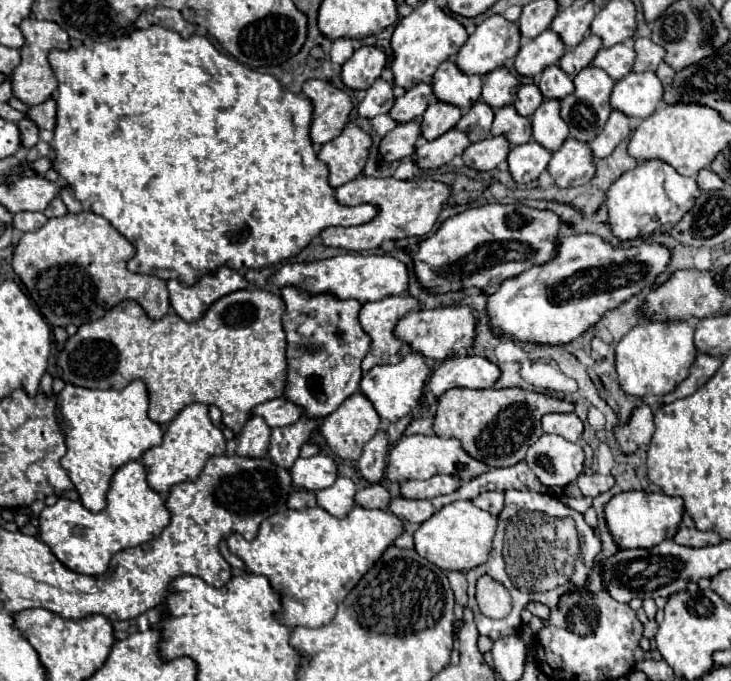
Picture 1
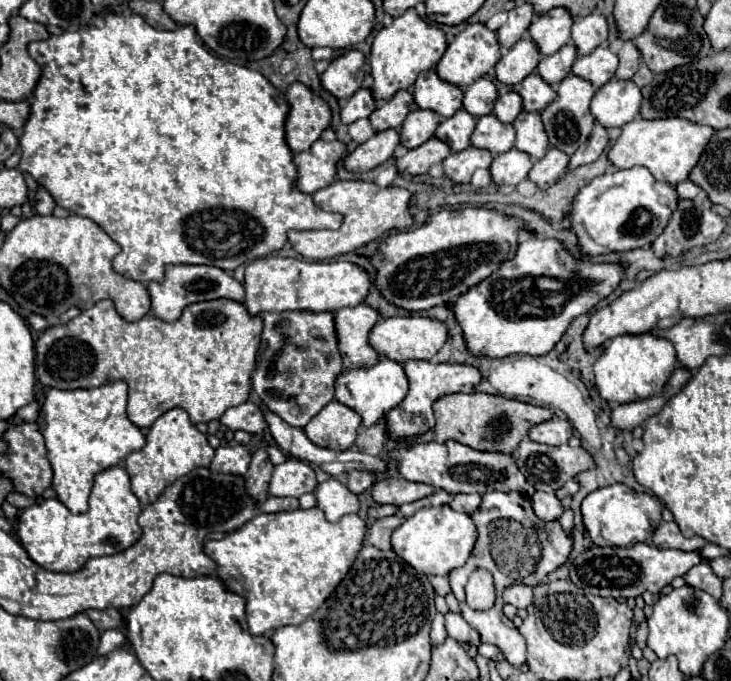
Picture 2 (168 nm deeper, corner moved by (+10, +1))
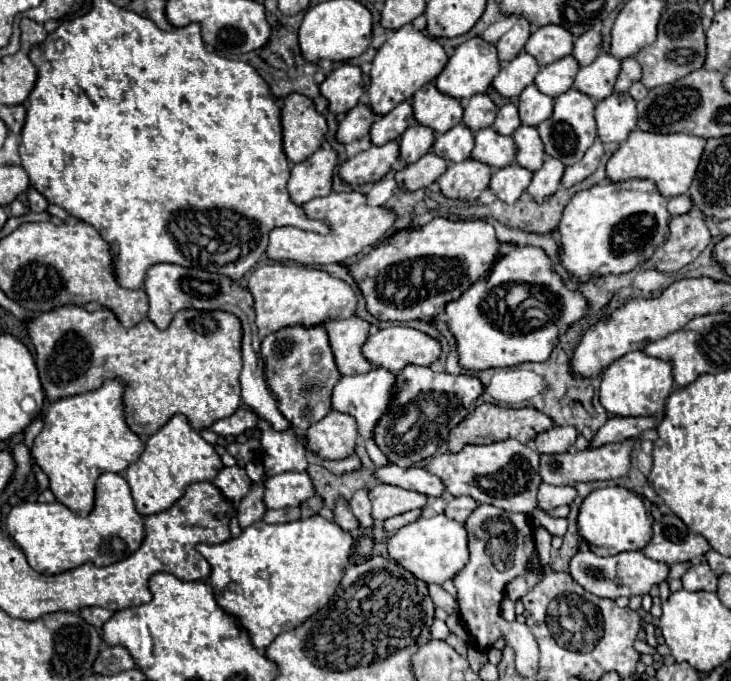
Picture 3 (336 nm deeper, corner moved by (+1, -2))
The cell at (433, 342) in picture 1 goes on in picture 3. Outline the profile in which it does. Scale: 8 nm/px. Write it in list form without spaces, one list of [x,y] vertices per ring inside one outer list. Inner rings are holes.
[[[389,326],[389,328],[381,328],[377,332],[373,332],[363,348],[361,348],[363,356],[379,368],[385,368],[393,374],[397,374],[399,370],[403,370],[407,364],[417,364],[417,366],[429,366],[433,364],[439,354],[441,354],[441,346],[427,334],[415,330],[415,328],[407,328],[407,326]]]

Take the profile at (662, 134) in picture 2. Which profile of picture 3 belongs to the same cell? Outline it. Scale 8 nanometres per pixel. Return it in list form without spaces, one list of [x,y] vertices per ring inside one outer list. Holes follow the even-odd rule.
[[[633,130],[625,142],[621,142],[619,150],[607,162],[607,178],[617,184],[625,180],[653,180],[659,194],[665,198],[687,194],[689,184],[697,172],[697,164],[701,152],[705,148],[705,140],[689,134],[653,134]]]

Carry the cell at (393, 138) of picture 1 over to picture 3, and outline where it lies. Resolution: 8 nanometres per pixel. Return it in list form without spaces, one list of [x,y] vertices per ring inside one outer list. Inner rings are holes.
[[[387,142],[383,146],[371,146],[369,150],[353,156],[351,160],[345,160],[339,166],[339,178],[351,186],[377,182],[391,170],[391,164],[397,158],[399,158],[397,142]]]

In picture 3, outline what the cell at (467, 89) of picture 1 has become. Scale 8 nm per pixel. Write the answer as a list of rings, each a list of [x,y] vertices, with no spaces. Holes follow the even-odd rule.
[[[427,84],[417,90],[411,106],[415,120],[423,126],[429,126],[435,134],[443,134],[461,124],[461,102],[439,92],[435,84]]]

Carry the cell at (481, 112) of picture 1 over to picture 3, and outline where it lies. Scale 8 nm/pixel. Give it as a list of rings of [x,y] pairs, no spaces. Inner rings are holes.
[[[457,124],[449,132],[435,138],[433,152],[447,162],[461,162],[471,156],[473,144],[473,132],[469,132],[469,128],[465,128],[463,124]]]

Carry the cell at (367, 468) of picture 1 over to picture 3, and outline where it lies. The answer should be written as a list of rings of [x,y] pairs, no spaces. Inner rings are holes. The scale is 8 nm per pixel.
[[[359,490],[355,492],[355,496],[351,498],[351,512],[353,516],[359,520],[359,526],[363,528],[371,528],[373,526],[373,518],[371,518],[371,500],[367,496],[367,490]]]

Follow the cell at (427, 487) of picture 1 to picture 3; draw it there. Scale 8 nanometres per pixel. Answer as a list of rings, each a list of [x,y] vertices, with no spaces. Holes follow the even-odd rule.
[[[377,484],[375,488],[371,488],[369,500],[373,504],[373,520],[377,522],[385,522],[387,518],[423,508],[427,504],[427,496],[391,484]]]

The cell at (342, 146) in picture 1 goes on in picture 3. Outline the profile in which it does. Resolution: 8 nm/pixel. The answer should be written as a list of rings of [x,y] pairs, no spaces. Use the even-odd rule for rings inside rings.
[[[319,148],[307,160],[291,168],[291,178],[287,182],[289,198],[297,206],[331,194],[333,170],[337,164],[337,152],[331,148]]]

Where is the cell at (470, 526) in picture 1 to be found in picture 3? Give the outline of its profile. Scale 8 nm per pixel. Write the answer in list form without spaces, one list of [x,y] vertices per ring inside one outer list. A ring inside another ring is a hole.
[[[445,514],[433,516],[429,520],[417,518],[413,524],[399,528],[387,540],[387,552],[391,560],[395,560],[401,568],[409,570],[417,580],[423,580],[427,584],[443,584],[469,562],[465,526],[457,524],[455,520],[449,520]]]

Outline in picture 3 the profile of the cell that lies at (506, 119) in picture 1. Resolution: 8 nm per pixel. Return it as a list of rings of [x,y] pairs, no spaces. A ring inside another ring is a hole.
[[[483,128],[481,132],[475,132],[475,148],[471,152],[471,158],[477,162],[483,162],[491,168],[503,168],[513,162],[515,156],[515,144],[511,136],[501,136],[493,132],[493,128]]]

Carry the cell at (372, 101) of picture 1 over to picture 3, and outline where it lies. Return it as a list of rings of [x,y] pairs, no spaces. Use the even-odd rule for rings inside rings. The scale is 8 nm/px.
[[[357,104],[355,108],[351,108],[345,118],[339,122],[339,130],[337,130],[337,142],[341,144],[349,144],[355,142],[363,136],[369,134],[369,128],[373,124],[375,114],[369,110],[369,106],[361,106]]]

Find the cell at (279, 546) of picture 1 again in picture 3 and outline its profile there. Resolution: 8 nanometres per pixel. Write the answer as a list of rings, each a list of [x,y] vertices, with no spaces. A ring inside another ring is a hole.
[[[311,516],[307,520],[295,520],[289,524],[265,524],[257,522],[245,528],[237,538],[231,538],[223,544],[199,544],[197,550],[209,562],[211,572],[207,584],[213,588],[217,604],[231,616],[237,616],[237,624],[249,634],[251,644],[265,652],[265,648],[287,630],[301,626],[309,616],[321,610],[335,594],[337,584],[349,564],[349,556],[353,554],[355,538],[325,518]]]

